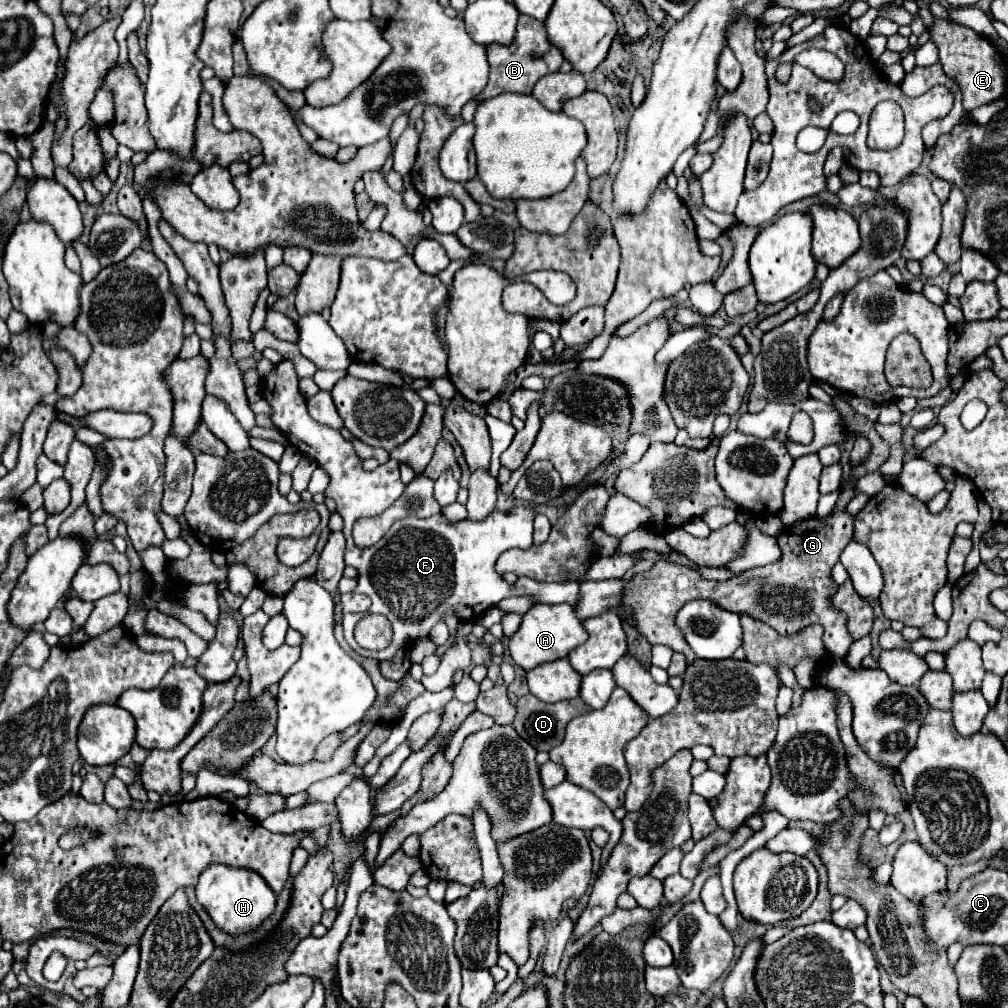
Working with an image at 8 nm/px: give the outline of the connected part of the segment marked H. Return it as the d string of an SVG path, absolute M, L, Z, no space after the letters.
M213 863L201 873L197 883L197 899L207 909L219 929L227 933L249 933L275 911L275 891L265 879L247 867L231 867Z

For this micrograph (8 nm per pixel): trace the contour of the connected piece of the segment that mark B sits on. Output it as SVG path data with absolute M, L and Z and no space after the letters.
M519 15L519 23L517 23L517 35L513 45L487 45L487 55L489 55L489 65L491 65L491 73L489 73L489 83L485 87L485 91L477 97L479 101L485 101L489 97L495 97L499 93L525 93L529 95L533 91L533 85L549 75L559 71L561 63L563 63L563 55L561 51L551 45L547 41L547 31L545 25L537 19Z

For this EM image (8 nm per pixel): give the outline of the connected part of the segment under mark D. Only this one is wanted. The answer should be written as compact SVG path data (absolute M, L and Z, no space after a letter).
M523 695L519 697L517 705L515 705L517 713L515 713L515 721L513 727L517 729L517 733L529 741L537 751L551 751L553 747L557 747L563 741L565 735L565 727L567 723L583 713L589 713L591 707L585 705L581 699L569 699L569 701L559 701L559 703L543 703L539 701L535 695Z

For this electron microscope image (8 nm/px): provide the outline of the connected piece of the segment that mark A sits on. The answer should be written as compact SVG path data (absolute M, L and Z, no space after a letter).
M537 603L523 615L521 627L509 641L509 651L513 661L525 671L529 671L529 669L535 669L537 665L567 657L575 647L583 645L585 641L587 641L587 631L583 629L581 619L575 615L575 609L571 605Z

